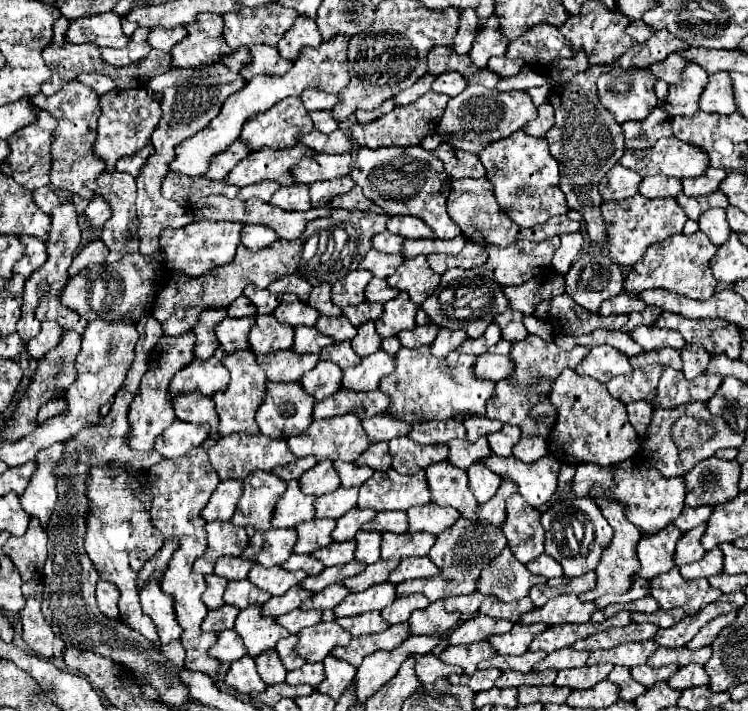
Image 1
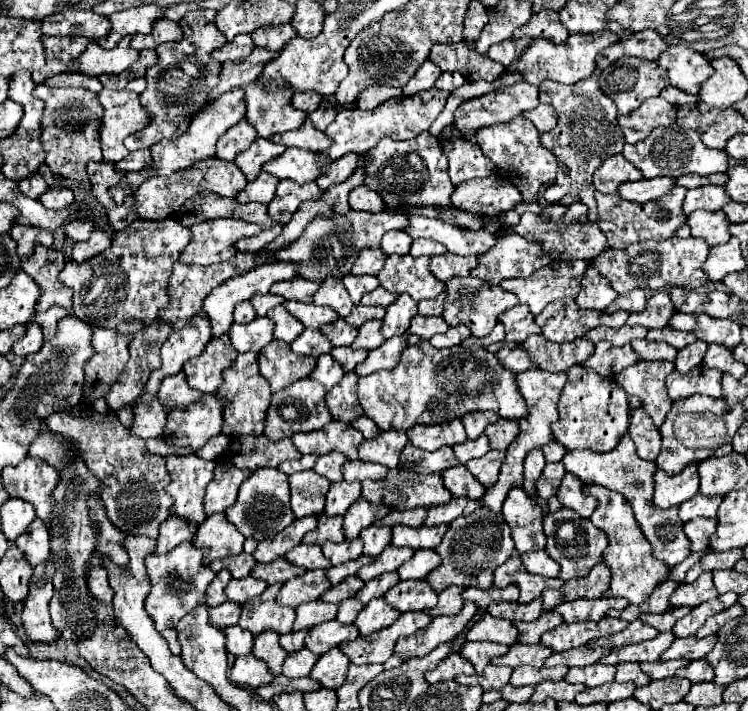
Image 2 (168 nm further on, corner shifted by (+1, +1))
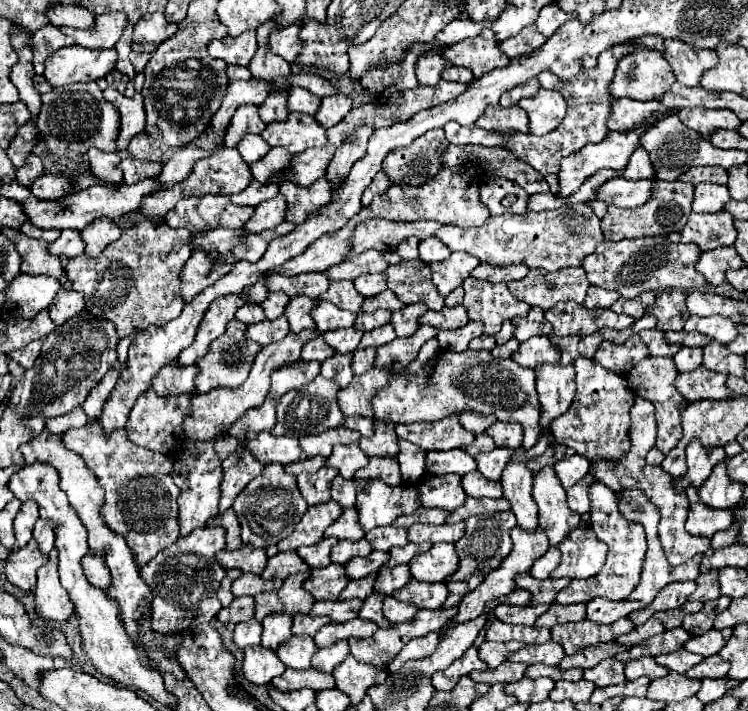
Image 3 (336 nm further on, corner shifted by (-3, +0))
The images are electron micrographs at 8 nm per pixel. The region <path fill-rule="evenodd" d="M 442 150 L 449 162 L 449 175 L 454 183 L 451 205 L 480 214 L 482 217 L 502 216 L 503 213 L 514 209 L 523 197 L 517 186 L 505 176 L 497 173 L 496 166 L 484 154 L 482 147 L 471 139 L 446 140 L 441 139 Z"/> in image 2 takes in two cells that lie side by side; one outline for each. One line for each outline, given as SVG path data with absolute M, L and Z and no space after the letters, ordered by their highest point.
M441 139L442 150L449 162L449 175L454 185L474 178L485 177L497 173L496 166L484 154L482 147L471 139L446 140Z
M495 173L455 185L451 205L482 217L493 217L514 209L522 199L512 181Z

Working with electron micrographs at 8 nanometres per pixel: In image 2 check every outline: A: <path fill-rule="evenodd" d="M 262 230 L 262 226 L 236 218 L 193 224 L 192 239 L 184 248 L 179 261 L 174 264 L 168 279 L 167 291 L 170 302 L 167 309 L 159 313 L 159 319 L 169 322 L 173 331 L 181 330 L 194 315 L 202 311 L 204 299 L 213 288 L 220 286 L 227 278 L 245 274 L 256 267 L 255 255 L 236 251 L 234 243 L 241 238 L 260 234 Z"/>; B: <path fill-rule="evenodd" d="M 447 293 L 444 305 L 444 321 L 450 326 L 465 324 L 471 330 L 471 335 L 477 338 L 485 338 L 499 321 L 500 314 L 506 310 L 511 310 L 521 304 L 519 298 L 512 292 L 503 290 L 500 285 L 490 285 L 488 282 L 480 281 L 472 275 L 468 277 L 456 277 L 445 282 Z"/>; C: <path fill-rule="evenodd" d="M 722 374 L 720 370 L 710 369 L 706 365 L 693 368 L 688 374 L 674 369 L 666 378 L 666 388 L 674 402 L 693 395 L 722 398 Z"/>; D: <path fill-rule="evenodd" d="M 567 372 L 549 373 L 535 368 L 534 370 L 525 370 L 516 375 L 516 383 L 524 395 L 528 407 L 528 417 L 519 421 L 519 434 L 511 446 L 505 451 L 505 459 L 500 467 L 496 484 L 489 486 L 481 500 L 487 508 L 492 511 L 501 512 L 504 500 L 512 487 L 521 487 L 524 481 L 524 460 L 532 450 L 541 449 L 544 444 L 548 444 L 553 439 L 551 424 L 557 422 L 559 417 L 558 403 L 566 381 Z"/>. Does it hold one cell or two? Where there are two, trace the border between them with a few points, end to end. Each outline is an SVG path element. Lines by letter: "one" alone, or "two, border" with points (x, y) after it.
A: two, border (236, 251), (221, 262), (205, 266), (179, 261)
B: one
C: one
D: one

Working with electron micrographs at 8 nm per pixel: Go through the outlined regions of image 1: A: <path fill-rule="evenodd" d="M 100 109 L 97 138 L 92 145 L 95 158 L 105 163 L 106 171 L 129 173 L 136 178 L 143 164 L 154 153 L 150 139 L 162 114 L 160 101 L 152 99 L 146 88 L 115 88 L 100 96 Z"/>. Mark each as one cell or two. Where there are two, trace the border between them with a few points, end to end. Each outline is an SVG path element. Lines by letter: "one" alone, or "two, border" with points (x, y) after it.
A: two, border (149, 144), (145, 144), (133, 154), (122, 156), (115, 163), (116, 169)

